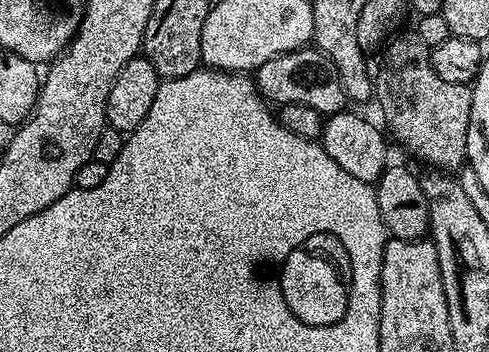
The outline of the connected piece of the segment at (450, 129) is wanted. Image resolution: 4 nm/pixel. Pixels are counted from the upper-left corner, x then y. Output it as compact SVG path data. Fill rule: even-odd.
M416 32L404 33L394 36L380 54L381 70L375 73L376 104L381 104L385 112L388 132L393 132L401 140L403 148L410 149L434 170L460 170L466 164L467 127L473 90L468 85L439 79L429 58L430 46L425 45Z

